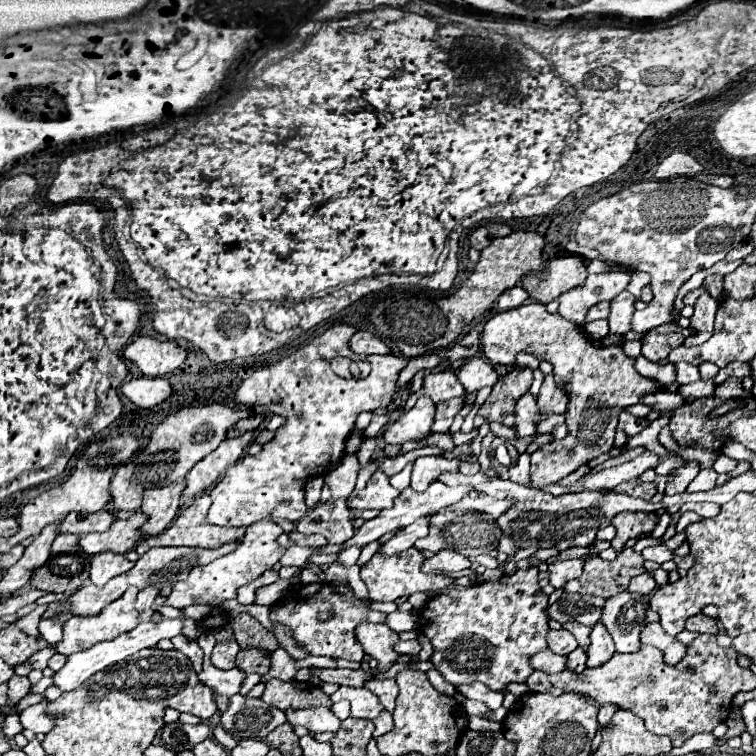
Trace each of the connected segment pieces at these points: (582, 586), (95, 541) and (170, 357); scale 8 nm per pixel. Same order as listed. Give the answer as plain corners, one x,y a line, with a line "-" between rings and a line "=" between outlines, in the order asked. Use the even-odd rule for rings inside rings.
626,547
614,561
604,561
600,557
584,563
584,573
580,579
566,583
566,593
586,593
598,597
612,597
620,591
628,589
632,577
642,575
644,561
642,555
634,549
=
142,511
122,519
116,517
116,523
104,531
104,533
88,533
80,537
80,549
96,555
96,553
104,553
104,551
112,551
112,553
128,553
132,551
140,539
144,537
140,533
142,525
148,521
148,515
144,515
=
138,337
122,351
122,355
132,361
146,377
172,373
186,359
186,351
176,341
156,341
150,337

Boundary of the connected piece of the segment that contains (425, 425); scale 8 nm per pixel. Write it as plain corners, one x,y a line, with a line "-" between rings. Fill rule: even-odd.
420,395
418,403
400,419
394,421
386,427
384,439
386,443
406,443
406,441
420,441
424,437
428,437
432,431
432,423
434,423
434,411
436,405
432,403
432,399

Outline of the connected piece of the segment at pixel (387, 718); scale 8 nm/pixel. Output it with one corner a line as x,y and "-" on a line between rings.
382,711
382,713
374,719
374,725
376,725
374,737
380,737
380,735
388,733
388,731
392,729
392,713
390,713
390,711

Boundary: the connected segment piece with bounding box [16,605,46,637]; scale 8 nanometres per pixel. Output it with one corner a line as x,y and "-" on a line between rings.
38,605
32,613
28,613
28,615
22,617
22,619
18,619
16,625
18,625
26,635
38,637
38,623
40,623
40,617
44,615
44,611
46,611
46,605

